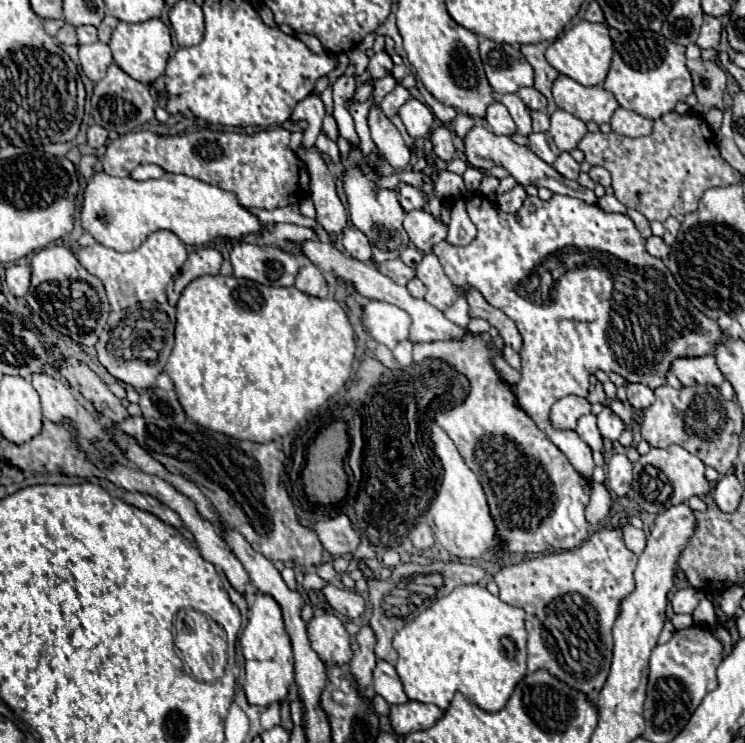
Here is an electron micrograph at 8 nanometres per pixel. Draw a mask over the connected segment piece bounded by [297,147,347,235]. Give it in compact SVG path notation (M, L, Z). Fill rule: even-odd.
M299 147L297 155L305 161L311 177L311 199L317 209L317 223L327 233L341 233L347 225L347 211L337 195L335 177L327 169L323 153L317 147Z

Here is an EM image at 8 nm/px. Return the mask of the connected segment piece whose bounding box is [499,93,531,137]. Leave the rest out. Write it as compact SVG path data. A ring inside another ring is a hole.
M507 93L507 95L501 95L499 101L509 109L515 125L517 125L517 133L527 137L531 133L531 117L529 117L529 109L527 105L519 99L517 93Z

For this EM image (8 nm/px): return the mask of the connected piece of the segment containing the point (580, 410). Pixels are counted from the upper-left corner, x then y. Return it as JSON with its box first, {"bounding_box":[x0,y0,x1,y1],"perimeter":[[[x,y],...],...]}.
{"bounding_box":[549,395,591,429],"perimeter":[[[569,395],[569,397],[563,397],[559,399],[551,411],[549,411],[549,421],[555,429],[575,429],[577,425],[577,419],[581,415],[587,415],[591,413],[591,403],[583,397],[577,397],[577,395]]]}

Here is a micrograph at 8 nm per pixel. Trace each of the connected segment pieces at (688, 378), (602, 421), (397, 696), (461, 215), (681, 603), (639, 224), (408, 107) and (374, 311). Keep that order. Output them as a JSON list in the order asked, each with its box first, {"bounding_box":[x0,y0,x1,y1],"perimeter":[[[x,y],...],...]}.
[{"bounding_box":[671,355,725,387],"perimeter":[[[705,355],[705,357],[681,357],[673,363],[671,373],[675,373],[683,385],[713,385],[719,387],[725,377],[717,367],[717,361],[713,355]]]},{"bounding_box":[597,407,625,441],"perimeter":[[[603,407],[603,411],[597,415],[597,427],[605,439],[615,441],[623,433],[625,423],[609,407]]]},{"bounding_box":[373,659,407,705],"perimeter":[[[383,659],[377,661],[375,669],[373,669],[373,689],[375,693],[379,693],[389,705],[397,705],[397,703],[407,703],[407,695],[403,691],[403,685],[399,681],[399,675],[395,671],[395,667]]]},{"bounding_box":[447,191,475,245],"perimeter":[[[465,191],[463,195],[459,195],[453,201],[451,207],[451,221],[449,221],[449,235],[447,241],[453,245],[467,245],[475,239],[475,225],[471,223],[467,211],[465,211],[465,199],[469,199],[469,195],[473,195],[471,191]]]},{"bounding_box":[671,587,705,615],"perimeter":[[[695,587],[679,589],[679,591],[673,595],[673,599],[671,599],[673,611],[675,611],[675,613],[689,613],[689,615],[691,615],[703,597],[705,597],[705,595],[703,595],[699,589],[695,589]]]},{"bounding_box":[627,209,653,239],"perimeter":[[[629,209],[627,211],[627,217],[635,223],[635,227],[639,229],[639,233],[645,237],[645,239],[649,239],[653,233],[651,233],[651,227],[649,227],[649,221],[647,221],[647,217],[645,215],[641,215],[637,209]]]},{"bounding_box":[399,97,435,137],"perimeter":[[[413,97],[399,109],[399,117],[411,137],[427,137],[435,119],[431,109]]]},{"bounding_box":[361,299,411,349],"perimeter":[[[373,299],[373,301],[363,301],[361,325],[371,339],[393,349],[397,343],[409,337],[411,319],[397,305],[379,303]]]}]

